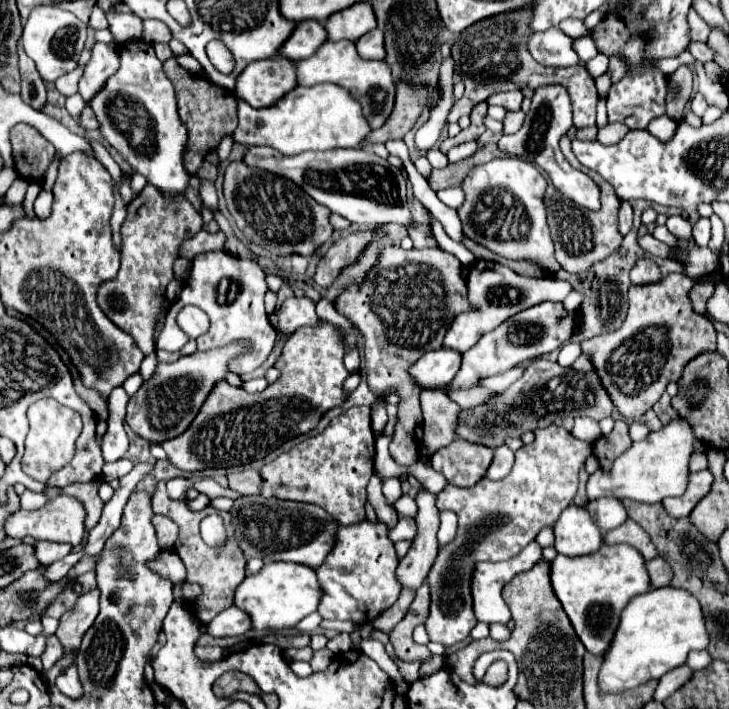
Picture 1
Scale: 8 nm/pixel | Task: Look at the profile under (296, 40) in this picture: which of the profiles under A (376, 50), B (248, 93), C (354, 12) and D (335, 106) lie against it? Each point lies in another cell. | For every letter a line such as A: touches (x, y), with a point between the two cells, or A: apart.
A: apart
B: touches (286, 58)
C: touches (325, 30)
D: apart

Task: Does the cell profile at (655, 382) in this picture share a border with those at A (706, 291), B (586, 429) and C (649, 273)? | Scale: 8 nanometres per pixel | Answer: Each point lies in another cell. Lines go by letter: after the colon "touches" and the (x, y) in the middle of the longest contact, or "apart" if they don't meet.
A: touches (691, 304)
B: apart
C: touches (647, 283)

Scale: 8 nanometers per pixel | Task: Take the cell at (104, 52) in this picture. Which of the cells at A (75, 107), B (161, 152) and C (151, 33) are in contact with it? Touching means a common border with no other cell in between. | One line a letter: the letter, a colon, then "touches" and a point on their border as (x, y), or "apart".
A: touches (83, 98)
B: touches (109, 76)
C: apart

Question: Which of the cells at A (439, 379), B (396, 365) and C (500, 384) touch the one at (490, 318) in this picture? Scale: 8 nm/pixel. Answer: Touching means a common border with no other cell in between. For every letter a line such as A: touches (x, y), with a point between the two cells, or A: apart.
A: touches (452, 349)
B: touches (451, 324)
C: apart

